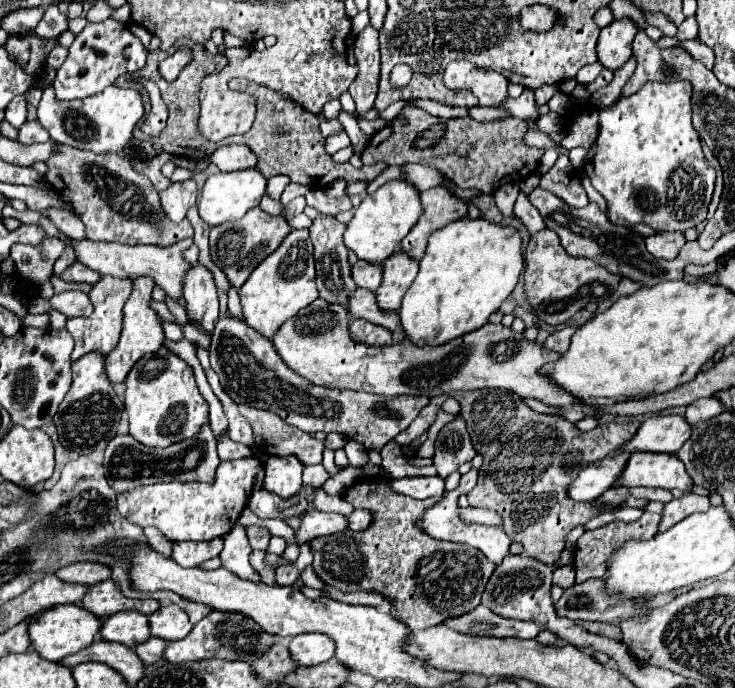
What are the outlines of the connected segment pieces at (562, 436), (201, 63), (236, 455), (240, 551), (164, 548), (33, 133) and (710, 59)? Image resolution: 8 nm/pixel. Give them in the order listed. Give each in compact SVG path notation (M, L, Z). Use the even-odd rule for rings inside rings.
M477 389L477 391L455 391L449 397L459 399L461 405L465 405L465 423L467 431L473 439L475 449L485 457L481 471L479 471L479 481L475 489L467 495L471 507L481 507L481 509L493 509L495 513L501 515L503 519L503 529L505 533L513 539L523 543L525 553L533 559L539 559L541 563L549 565L555 569L559 565L561 553L565 549L565 537L571 529L577 525L585 525L589 519L597 517L603 513L607 507L617 507L621 505L627 497L637 497L637 499L647 499L647 501L661 501L669 503L673 499L671 491L661 491L661 489L647 489L647 487L633 487L633 489L619 489L615 493L603 493L603 497L589 501L589 503L579 503L569 497L569 485L577 479L577 471L585 469L589 463L595 463L615 451L619 451L627 441L631 441L639 429L639 421L629 421L629 423L615 423L609 421L611 425L597 425L589 433L579 433L577 439L577 427L569 421L565 421L559 415L543 415L531 411L525 403L521 403L519 395L513 395L503 389Z
M181 38L177 40L177 42L179 45L186 45L191 49L193 59L191 59L189 65L183 67L183 71L177 75L175 81L165 81L165 79L161 77L161 73L159 73L159 63L161 63L161 59L167 57L167 51L161 51L161 49L149 53L147 65L145 65L137 75L133 75L133 79L147 79L147 81L153 81L153 83L161 89L161 97L163 97L163 101L165 101L167 107L169 107L167 127L165 127L157 137L151 139L153 149L161 149L161 151L167 151L167 153L171 153L171 155L197 161L197 159L205 159L205 157L209 157L209 155L213 153L213 149L207 149L207 147L211 147L211 143L197 131L201 79L203 79L205 75L209 75L209 73L215 73L215 71L219 73L223 67L227 67L227 59L225 59L225 55L221 55L221 53L215 55L215 57L209 55L209 53L205 51L205 47L197 47L197 43L190 39Z
M225 432L217 440L217 452L221 462L233 461L240 459L241 457L250 457L253 452L250 448L243 445L242 443L233 442L228 432Z
M235 525L229 533L227 533L227 545L223 547L219 559L221 559L221 567L233 571L235 575L239 575L241 579L249 579L249 581L261 581L259 573L251 567L249 563L249 541L245 535L245 529L241 525Z
M147 527L147 529L145 529L145 537L147 537L149 545L151 545L157 553L161 553L161 555L165 555L165 557L171 555L171 541L165 539L165 537L161 535L161 531L157 531L155 527Z
M27 121L23 123L23 127L19 129L19 141L25 143L25 145L31 145L31 143L39 143L39 141L49 141L49 133L41 127L39 121Z
M689 39L689 41L681 41L681 47L685 51L689 51L697 61L701 61L705 67L713 67L715 63L715 55L711 51L711 47L707 47L705 43L701 43L699 39Z

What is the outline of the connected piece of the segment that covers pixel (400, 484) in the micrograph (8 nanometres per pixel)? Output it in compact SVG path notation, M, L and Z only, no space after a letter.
M435 475L435 477L403 477L403 479L393 479L391 487L393 487L393 491L409 495L413 499L427 499L427 497L445 493L445 479L439 475Z

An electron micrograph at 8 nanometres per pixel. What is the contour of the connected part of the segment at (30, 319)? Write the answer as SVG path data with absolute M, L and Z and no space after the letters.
M27 315L27 317L23 319L23 325L47 329L47 327L51 325L51 321L49 321L49 315Z

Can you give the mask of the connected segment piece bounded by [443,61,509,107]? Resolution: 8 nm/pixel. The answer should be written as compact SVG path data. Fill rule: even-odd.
M453 61L445 67L443 81L451 89L469 89L479 99L479 105L497 107L507 97L509 81L501 73L481 71L465 61Z

